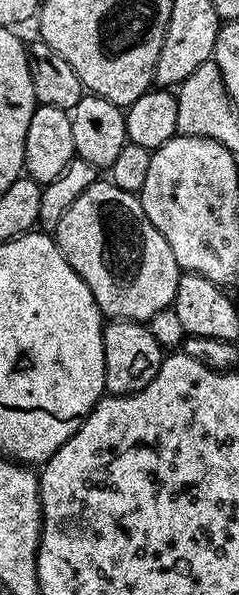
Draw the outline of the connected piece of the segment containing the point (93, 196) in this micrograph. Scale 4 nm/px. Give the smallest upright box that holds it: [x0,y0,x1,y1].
[53,179,181,323]

